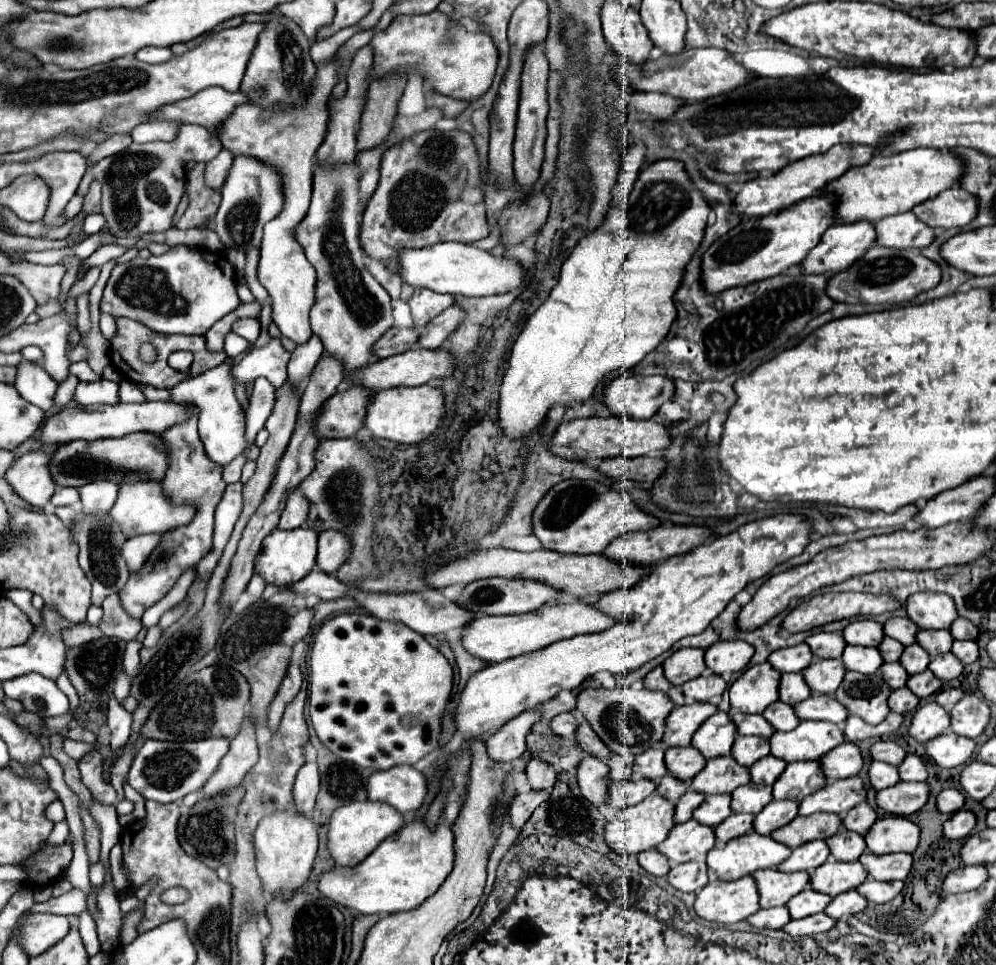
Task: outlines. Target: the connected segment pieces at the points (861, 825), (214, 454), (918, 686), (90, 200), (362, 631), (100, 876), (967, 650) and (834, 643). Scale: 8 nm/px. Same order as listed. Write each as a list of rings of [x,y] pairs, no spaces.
[[[862,802],[862,804],[858,804],[856,808],[852,808],[852,810],[846,814],[846,818],[842,820],[842,824],[844,824],[848,830],[852,830],[852,832],[866,834],[866,832],[870,830],[870,824],[874,824],[874,818],[878,818],[876,810],[874,810],[870,804]]]
[[[220,364],[212,370],[206,370],[200,376],[182,380],[170,392],[172,392],[174,402],[190,402],[200,408],[198,430],[200,430],[200,440],[204,444],[204,452],[210,458],[210,462],[224,468],[236,456],[246,456],[248,460],[258,460],[260,448],[246,440],[246,416],[234,396],[234,380],[230,378],[230,364]]]
[[[926,670],[926,672],[920,672],[920,674],[910,676],[908,682],[906,682],[906,686],[908,686],[918,698],[928,698],[928,696],[940,692],[942,686],[944,686],[944,682],[938,680],[930,670]]]
[[[94,180],[94,182],[90,184],[90,190],[88,190],[86,198],[84,198],[84,208],[82,208],[82,212],[86,212],[86,214],[100,212],[100,196],[102,196],[100,188],[102,188],[102,186],[98,184],[98,180]]]
[[[338,614],[320,626],[310,652],[310,668],[310,720],[320,742],[338,758],[362,768],[388,770],[398,764],[414,766],[438,748],[442,716],[452,692],[452,666],[414,630],[368,614]]]
[[[102,860],[90,864],[90,882],[94,886],[102,886],[104,884],[104,864],[102,864]]]
[[[956,640],[954,646],[952,646],[952,654],[956,654],[956,656],[962,660],[962,664],[972,664],[972,662],[978,660],[980,648],[978,648],[978,644],[972,642],[972,640],[966,640],[966,642]]]
[[[816,632],[806,638],[806,644],[810,646],[816,658],[840,658],[846,648],[842,632]]]

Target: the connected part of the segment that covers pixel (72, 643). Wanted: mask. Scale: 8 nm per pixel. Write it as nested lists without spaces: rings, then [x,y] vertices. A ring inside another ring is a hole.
[[[84,622],[84,624],[72,624],[72,626],[62,634],[62,638],[64,638],[64,644],[66,644],[68,648],[76,648],[76,646],[88,644],[90,640],[100,640],[100,638],[104,638],[104,634],[102,634],[100,628],[90,626],[88,622]]]

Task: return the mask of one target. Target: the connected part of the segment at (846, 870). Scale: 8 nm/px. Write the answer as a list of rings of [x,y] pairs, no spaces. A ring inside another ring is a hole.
[[[828,860],[820,868],[814,870],[814,876],[810,878],[810,886],[818,892],[838,896],[842,892],[858,888],[868,878],[866,868],[862,868],[860,862],[838,862]]]

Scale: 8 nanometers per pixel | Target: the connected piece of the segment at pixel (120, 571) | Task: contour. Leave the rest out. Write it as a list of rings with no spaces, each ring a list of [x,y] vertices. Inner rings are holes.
[[[82,514],[80,518],[76,518],[76,522],[72,526],[68,526],[74,542],[80,548],[78,560],[80,560],[80,568],[84,570],[86,578],[92,584],[92,604],[102,604],[102,600],[108,594],[116,594],[124,588],[126,580],[130,578],[130,572],[126,568],[126,560],[122,556],[122,544],[126,542],[126,536],[122,536],[122,528],[118,528],[118,524],[114,524],[114,520],[110,520],[110,514]]]

